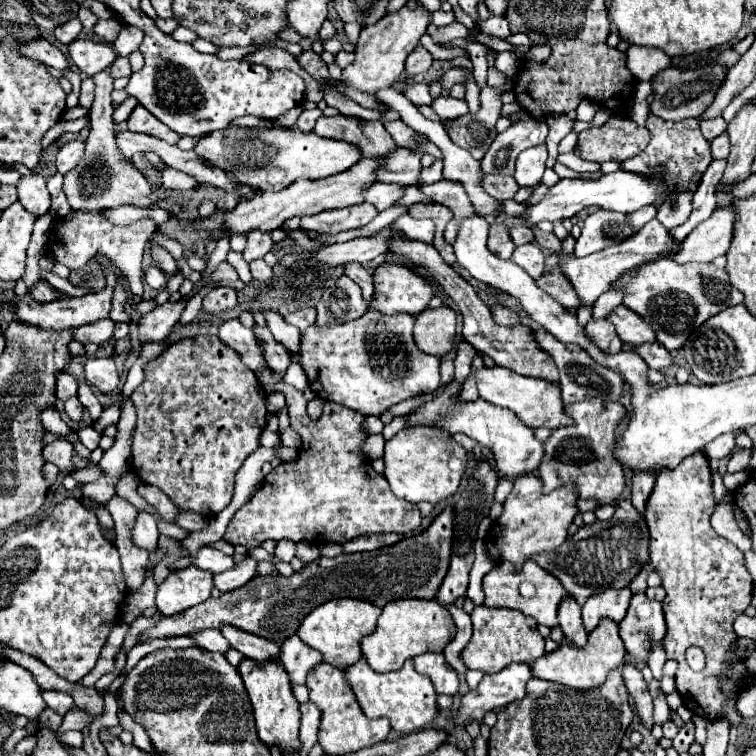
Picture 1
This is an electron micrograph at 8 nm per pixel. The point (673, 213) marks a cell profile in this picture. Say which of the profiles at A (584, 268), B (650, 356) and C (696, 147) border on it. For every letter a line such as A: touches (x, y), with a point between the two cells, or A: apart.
A: touches (660, 224)
B: apart
C: touches (675, 197)

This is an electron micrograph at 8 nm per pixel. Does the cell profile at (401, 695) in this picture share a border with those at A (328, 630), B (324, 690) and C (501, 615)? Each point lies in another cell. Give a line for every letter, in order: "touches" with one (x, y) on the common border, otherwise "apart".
A: touches (353, 663)
B: touches (361, 707)
C: apart

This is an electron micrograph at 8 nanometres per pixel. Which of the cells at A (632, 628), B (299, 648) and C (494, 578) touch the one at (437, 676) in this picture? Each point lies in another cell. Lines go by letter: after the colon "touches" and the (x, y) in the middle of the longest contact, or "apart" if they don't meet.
A: apart
B: apart
C: apart

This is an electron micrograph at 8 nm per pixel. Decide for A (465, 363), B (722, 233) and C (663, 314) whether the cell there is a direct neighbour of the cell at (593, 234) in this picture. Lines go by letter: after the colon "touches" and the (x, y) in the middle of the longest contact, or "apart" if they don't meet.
A: apart
B: apart
C: apart

